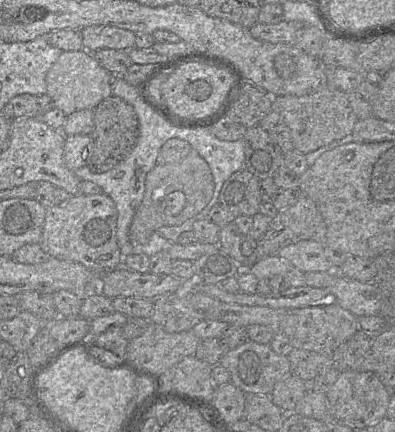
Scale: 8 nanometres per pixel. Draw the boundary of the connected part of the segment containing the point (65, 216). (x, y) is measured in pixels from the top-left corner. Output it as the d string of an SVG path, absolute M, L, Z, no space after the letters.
M105 193L71 195L64 203L46 208L38 245L50 257L80 263L93 272L105 273L122 266L116 238L117 209Z

